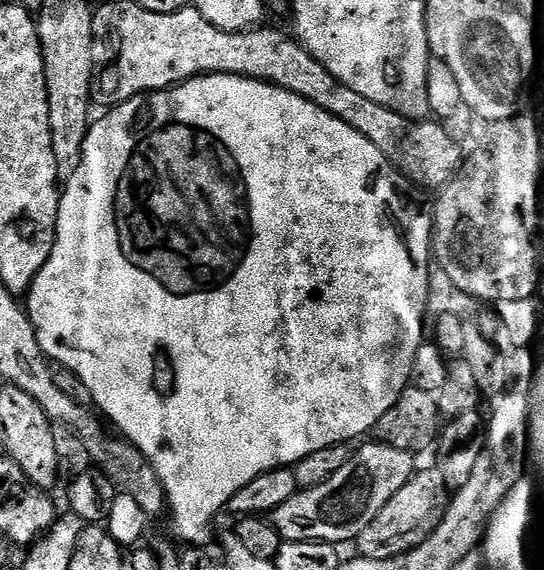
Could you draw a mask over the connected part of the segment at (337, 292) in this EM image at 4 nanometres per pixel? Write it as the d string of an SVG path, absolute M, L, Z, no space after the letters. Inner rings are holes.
M201 74L195 78L189 78L186 82L170 86L167 90L153 90L146 94L138 94L129 102L122 102L111 107L105 114L108 114L105 118L100 118L97 122L95 119L89 125L80 157L80 167L76 169L72 178L67 179L66 185L63 187L58 208L54 248L50 252L46 264L38 272L36 279L32 281L32 288L26 295L26 309L36 329L38 344L44 350L45 355L53 363L61 362L66 369L73 370L80 377L81 384L92 393L92 398L96 401L95 409L109 423L112 421L121 430L117 431L133 446L138 447L144 453L144 458L156 469L156 474L164 486L167 505L176 513L177 520L188 522L193 518L196 521L192 530L182 530L178 534L179 538L188 544L195 541L192 540L195 537L206 538L209 536L212 524L211 516L218 513L220 509L223 511L229 500L242 488L246 488L246 484L250 484L250 480L262 476L267 470L295 467L296 463L301 462L306 456L310 456L314 452L339 447L344 444L340 442L348 442L351 438L361 437L360 439L363 439L365 437L363 434L367 430L368 433L375 431L382 416L386 416L386 412L390 412L390 408L394 408L394 404L400 399L401 392L406 388L406 379L412 369L414 356L425 341L424 309L427 304L427 264L432 249L434 222L429 215L428 218L424 215L423 208L407 194L409 183L406 181L405 175L389 162L388 157L369 138L359 134L353 126L338 120L333 114L326 113L320 106L315 106L309 98L304 98L292 90L286 90L283 86L277 86L271 82L246 78L243 74Z

